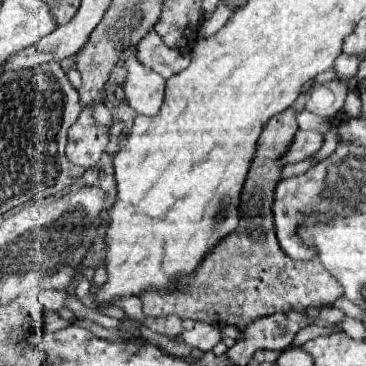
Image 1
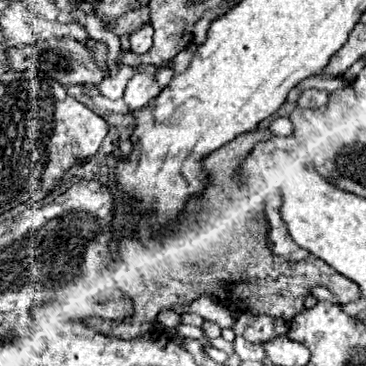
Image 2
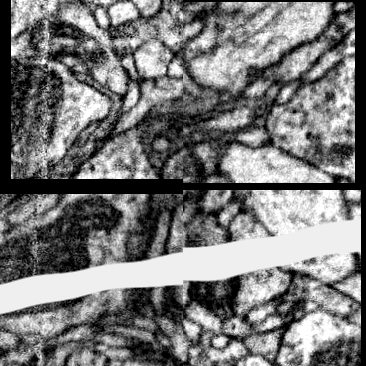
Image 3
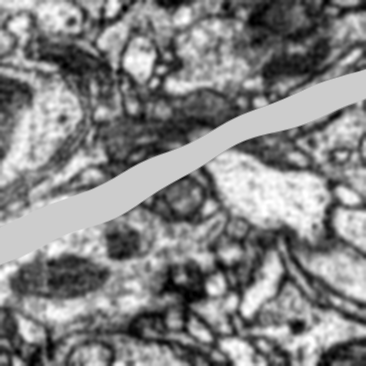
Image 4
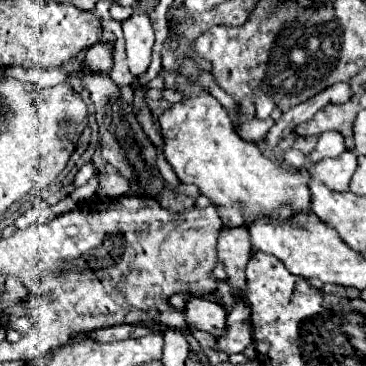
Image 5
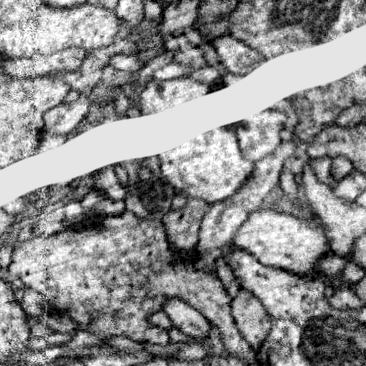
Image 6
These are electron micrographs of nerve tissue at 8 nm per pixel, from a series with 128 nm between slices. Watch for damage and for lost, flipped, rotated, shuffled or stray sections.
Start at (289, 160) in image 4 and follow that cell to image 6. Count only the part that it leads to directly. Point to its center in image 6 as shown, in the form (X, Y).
(323, 165)

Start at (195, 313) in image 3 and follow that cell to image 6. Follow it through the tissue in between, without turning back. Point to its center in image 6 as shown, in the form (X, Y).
(327, 360)

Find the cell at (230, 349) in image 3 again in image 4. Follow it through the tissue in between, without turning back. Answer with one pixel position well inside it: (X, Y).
(195, 326)

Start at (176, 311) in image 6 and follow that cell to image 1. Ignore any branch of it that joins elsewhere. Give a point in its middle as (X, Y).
(296, 364)

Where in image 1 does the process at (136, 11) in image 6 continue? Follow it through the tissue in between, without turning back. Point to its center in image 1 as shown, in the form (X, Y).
(146, 90)

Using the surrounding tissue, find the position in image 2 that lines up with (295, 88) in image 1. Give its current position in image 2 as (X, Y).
(290, 92)

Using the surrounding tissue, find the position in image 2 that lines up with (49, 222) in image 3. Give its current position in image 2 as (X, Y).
(46, 230)

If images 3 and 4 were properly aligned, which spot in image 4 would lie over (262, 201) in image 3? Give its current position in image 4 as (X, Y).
(272, 212)

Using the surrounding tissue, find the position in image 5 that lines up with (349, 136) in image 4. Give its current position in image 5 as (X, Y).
(340, 120)

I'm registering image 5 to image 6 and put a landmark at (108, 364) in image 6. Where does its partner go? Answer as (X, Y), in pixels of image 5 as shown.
(100, 347)

